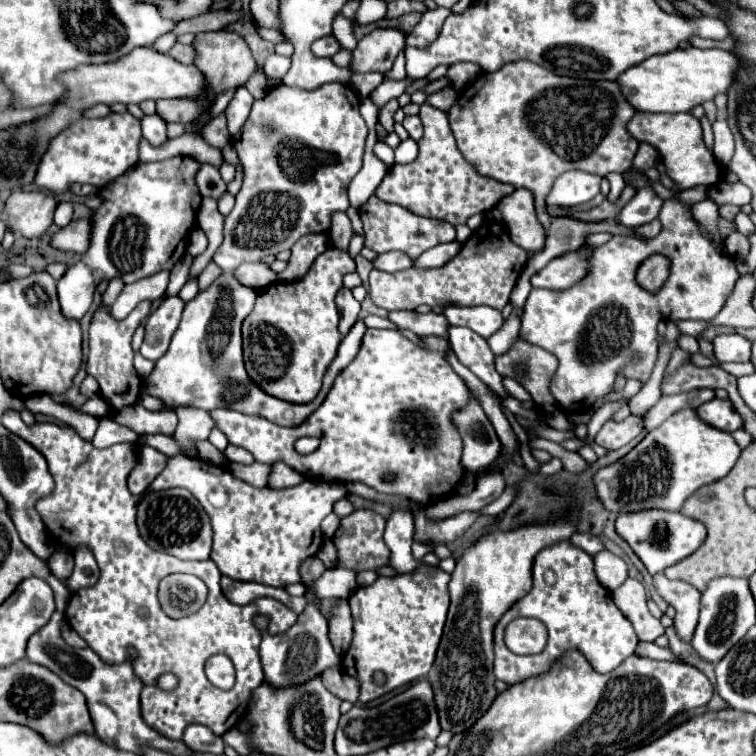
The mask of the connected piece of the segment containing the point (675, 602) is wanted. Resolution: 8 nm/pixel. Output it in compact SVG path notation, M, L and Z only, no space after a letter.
M654 574L654 586L658 594L676 610L674 628L678 636L682 640L690 640L698 622L700 592L682 580L668 580L664 574Z

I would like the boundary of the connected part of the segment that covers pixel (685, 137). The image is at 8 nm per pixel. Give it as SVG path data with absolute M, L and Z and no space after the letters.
M636 112L632 120L626 124L626 130L638 142L648 142L654 146L666 166L666 174L674 182L672 192L682 192L696 186L716 186L722 182L722 166L718 166L712 150L706 148L702 140L700 120L690 112L686 114L644 114Z

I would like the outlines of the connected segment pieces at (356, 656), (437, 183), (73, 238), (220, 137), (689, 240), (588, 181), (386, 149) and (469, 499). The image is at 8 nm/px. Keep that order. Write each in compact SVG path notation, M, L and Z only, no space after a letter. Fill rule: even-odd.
M422 564L410 574L392 576L392 578L380 576L374 584L366 588L358 588L350 596L350 608L352 608L352 618L354 618L354 638L352 638L348 652L344 654L342 668L346 670L346 674L352 674L354 678L360 680L360 704L368 704L404 684L424 678L430 672L432 662L436 658L438 644L440 644L442 628L446 622L448 604L450 604L448 582L450 582L450 574L442 572L436 566ZM378 670L382 670L388 678L384 686L376 686L372 682L372 674Z
M422 104L420 120L424 124L424 136L418 142L418 156L410 164L402 166L394 164L390 168L390 176L386 172L384 180L374 192L380 200L400 204L412 210L414 214L422 214L424 217L442 220L456 226L466 223L474 214L490 212L504 196L516 190L510 184L478 176L476 170L470 164L466 164L448 126L446 112Z
M74 220L68 226L60 228L50 236L50 246L60 250L60 252L72 252L72 254L82 254L86 252L90 242L90 220Z
M224 112L218 114L216 118L212 118L204 130L202 130L202 138L214 146L214 148L224 148L228 142L230 142L230 136L228 136L228 130L226 130L226 116Z
M676 198L665 200L658 219L662 230L652 240L636 240L632 236L614 236L610 242L594 250L590 274L572 286L570 290L552 292L552 290L532 290L522 314L520 336L558 358L558 368L552 380L552 396L566 412L585 411L592 408L594 402L614 390L618 374L624 378L634 378L646 382L652 374L658 356L658 332L656 326L660 320L712 320L724 306L726 298L734 290L736 280L740 278L734 258L714 248L708 238L702 236L698 224L692 218L690 204L684 204ZM652 254L662 254L670 258L670 276L664 286L652 294L638 286L636 270Z
M580 170L564 172L554 180L552 190L546 196L546 204L572 208L590 202L600 192L600 180L602 180L600 176Z
M377 142L374 147L374 153L381 161L387 164L387 166L394 164L394 149L384 144L384 142Z
M500 472L494 474L486 474L476 482L476 488L468 494L456 494L450 496L446 500L440 500L436 504L430 506L430 510L426 510L426 516L430 520L446 520L454 514L460 512L470 512L470 510L480 510L484 506L488 506L490 502L494 502L502 492L504 492L506 484Z

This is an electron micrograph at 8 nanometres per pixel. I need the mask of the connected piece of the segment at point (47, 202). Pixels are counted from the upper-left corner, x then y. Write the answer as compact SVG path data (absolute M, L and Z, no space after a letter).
M12 192L6 210L8 210L8 226L26 238L42 236L50 224L58 202L54 194L44 192Z

